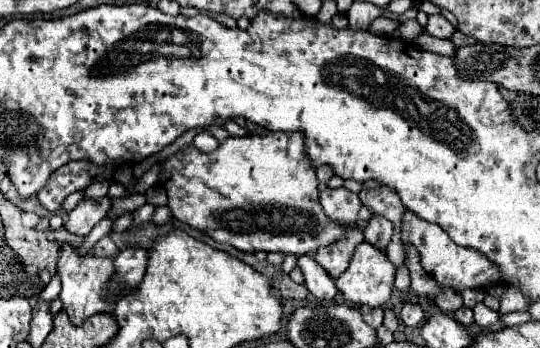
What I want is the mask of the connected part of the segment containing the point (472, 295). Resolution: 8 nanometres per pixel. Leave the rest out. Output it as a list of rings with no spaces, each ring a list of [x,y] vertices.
[[[464,288],[462,290],[462,298],[464,298],[464,304],[468,308],[474,308],[478,302],[484,300],[484,296],[486,296],[486,292],[480,288]]]

